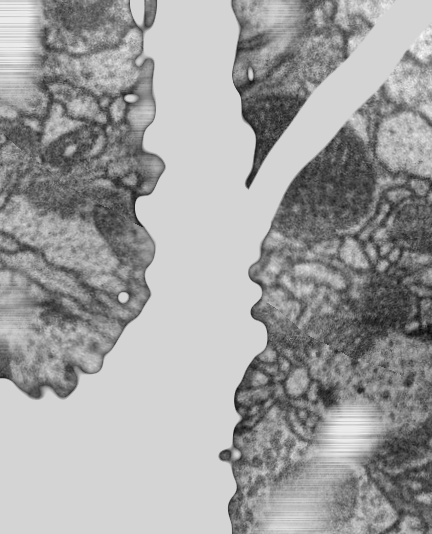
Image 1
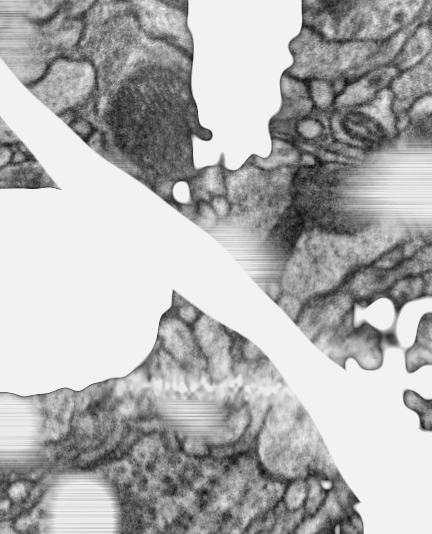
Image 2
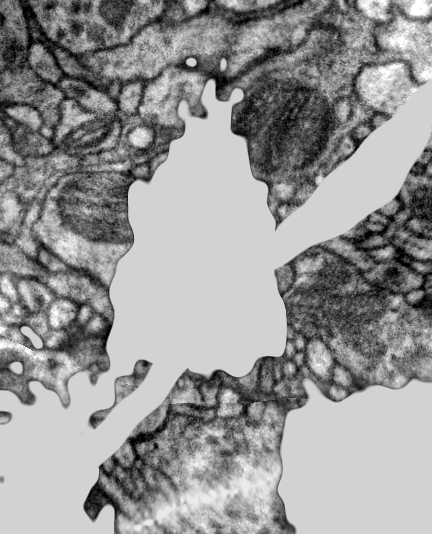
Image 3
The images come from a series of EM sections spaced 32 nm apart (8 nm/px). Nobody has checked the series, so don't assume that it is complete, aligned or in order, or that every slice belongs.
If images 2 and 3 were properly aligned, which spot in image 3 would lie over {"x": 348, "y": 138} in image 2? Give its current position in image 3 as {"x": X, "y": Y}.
{"x": 100, "y": 146}

